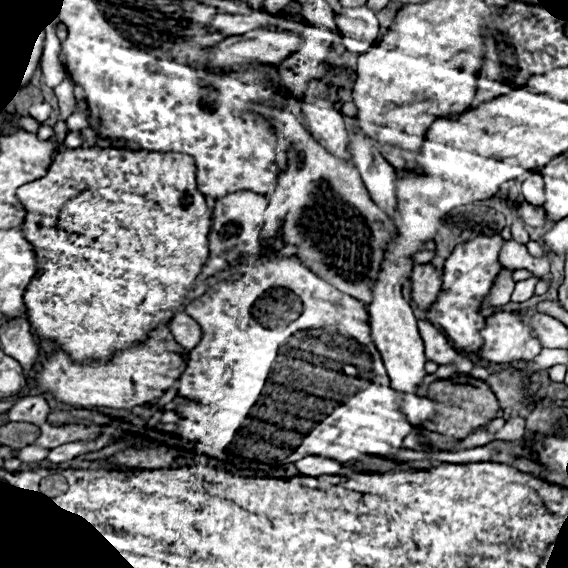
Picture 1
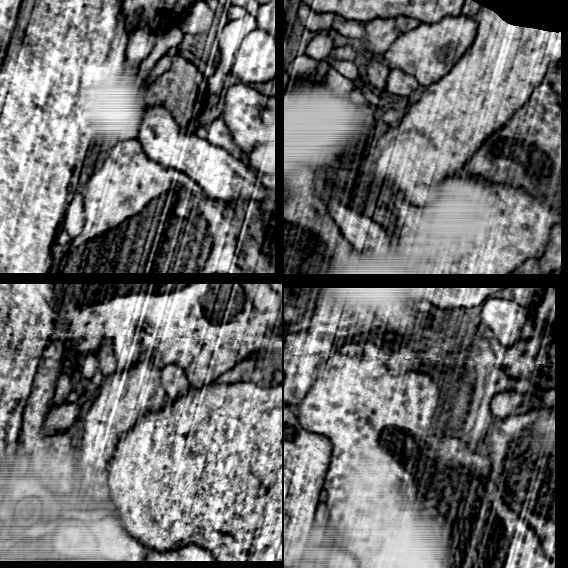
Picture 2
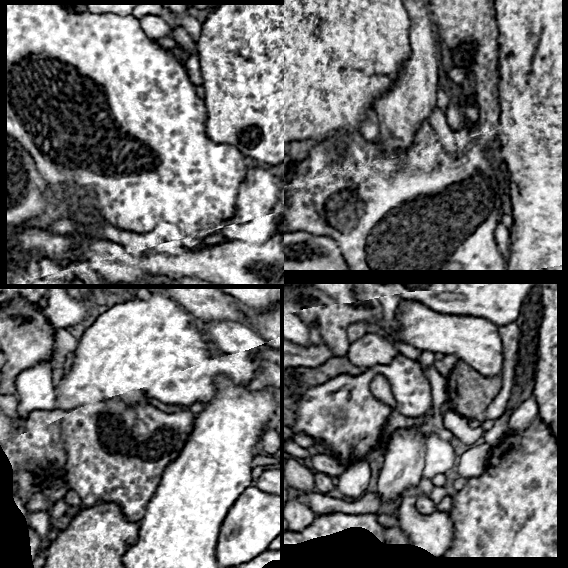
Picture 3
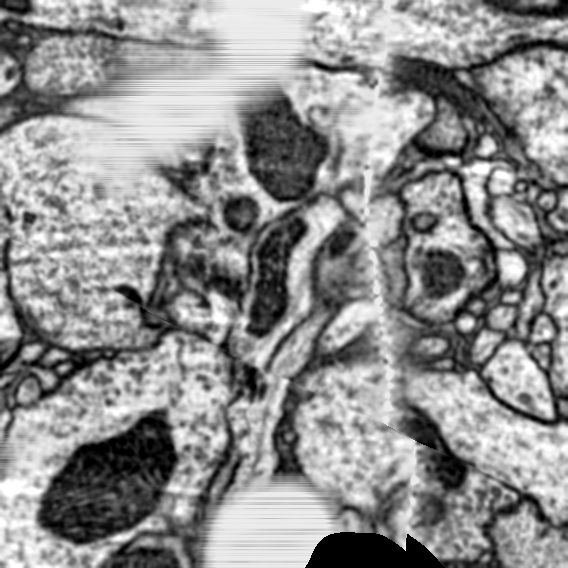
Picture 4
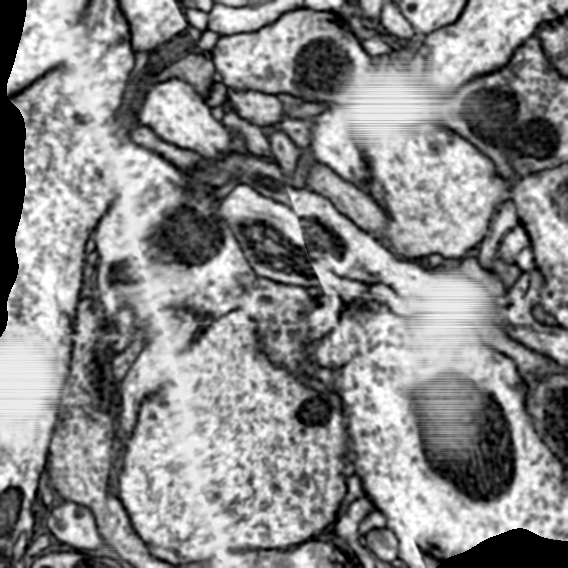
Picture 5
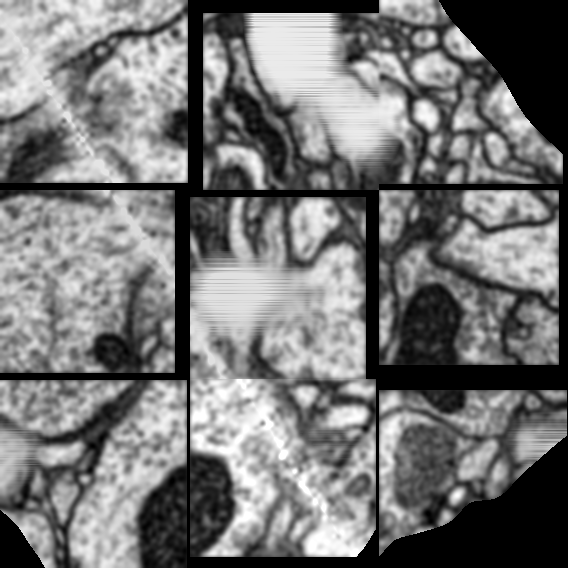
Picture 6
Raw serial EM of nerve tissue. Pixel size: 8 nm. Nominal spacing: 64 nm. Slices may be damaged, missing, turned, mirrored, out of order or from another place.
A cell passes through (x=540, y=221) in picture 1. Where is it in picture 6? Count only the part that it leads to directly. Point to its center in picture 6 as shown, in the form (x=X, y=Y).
(x=459, y=151)

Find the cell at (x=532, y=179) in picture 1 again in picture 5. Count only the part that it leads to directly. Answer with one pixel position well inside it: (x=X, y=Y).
(x=392, y=21)

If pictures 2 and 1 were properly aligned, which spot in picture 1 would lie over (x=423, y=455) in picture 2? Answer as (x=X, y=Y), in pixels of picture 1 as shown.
(x=203, y=63)

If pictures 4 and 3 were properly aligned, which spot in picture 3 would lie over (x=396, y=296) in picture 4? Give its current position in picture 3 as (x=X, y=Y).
(x=303, y=377)

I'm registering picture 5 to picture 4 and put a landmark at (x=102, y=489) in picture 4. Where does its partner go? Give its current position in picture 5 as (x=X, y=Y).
(x=468, y=447)

